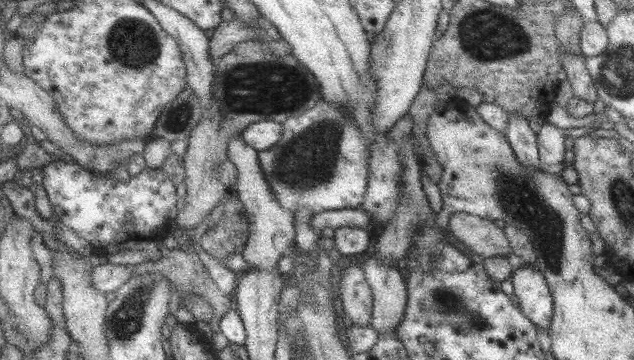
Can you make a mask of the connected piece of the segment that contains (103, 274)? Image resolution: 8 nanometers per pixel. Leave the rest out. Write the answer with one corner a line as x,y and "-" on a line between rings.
96,263
93,271
93,287
105,294
116,293
135,276
135,265

